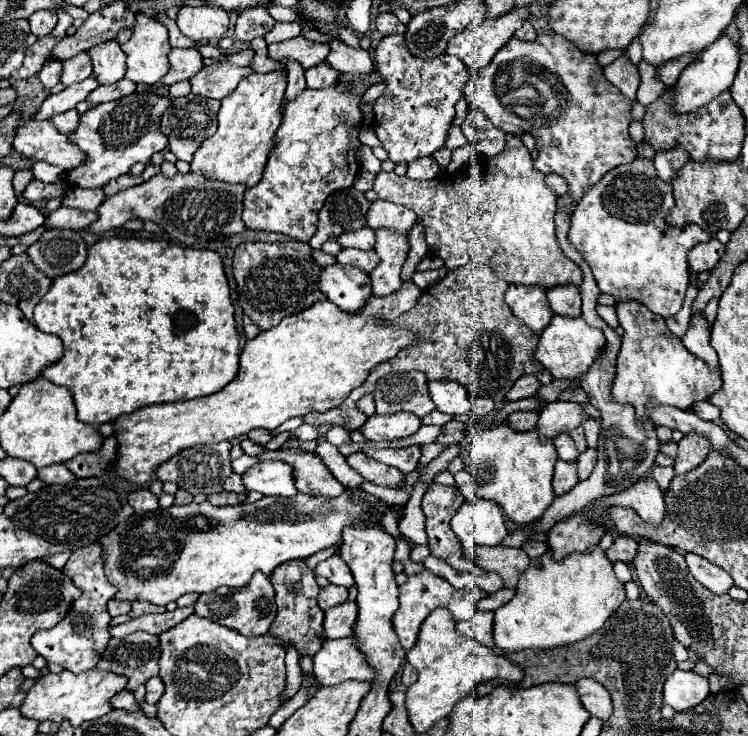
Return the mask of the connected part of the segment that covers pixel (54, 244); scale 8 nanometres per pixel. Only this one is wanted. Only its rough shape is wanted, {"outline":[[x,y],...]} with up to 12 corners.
{"outline":[[47,230],[27,248],[37,270],[55,278],[87,258],[79,232]]}

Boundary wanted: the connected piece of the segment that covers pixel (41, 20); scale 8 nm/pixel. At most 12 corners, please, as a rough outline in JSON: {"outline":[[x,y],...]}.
{"outline":[[35,12],[31,32],[45,36],[57,24],[55,12]]}

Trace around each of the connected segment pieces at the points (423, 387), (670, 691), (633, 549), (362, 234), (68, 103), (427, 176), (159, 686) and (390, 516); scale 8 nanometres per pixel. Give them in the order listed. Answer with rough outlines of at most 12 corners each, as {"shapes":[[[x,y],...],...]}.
{"shapes":[[[423,372],[391,374],[375,388],[379,416],[435,410]],[[675,670],[663,704],[685,712],[709,696],[707,678]],[[619,536],[607,550],[611,562],[633,562],[637,540]],[[375,230],[345,232],[337,238],[343,248],[371,250],[375,244]],[[95,74],[49,94],[35,118],[49,120],[75,108],[99,88]],[[433,156],[409,164],[413,180],[433,180],[441,172]],[[159,676],[147,680],[147,704],[155,704],[163,694]],[[390,506],[382,520],[381,526],[395,539],[400,536],[399,517]]]}

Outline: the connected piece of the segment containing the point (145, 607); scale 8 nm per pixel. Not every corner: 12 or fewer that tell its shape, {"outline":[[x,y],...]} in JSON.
{"outline":[[133,602],[129,618],[143,616],[147,612],[167,610],[165,606],[151,602]]}

